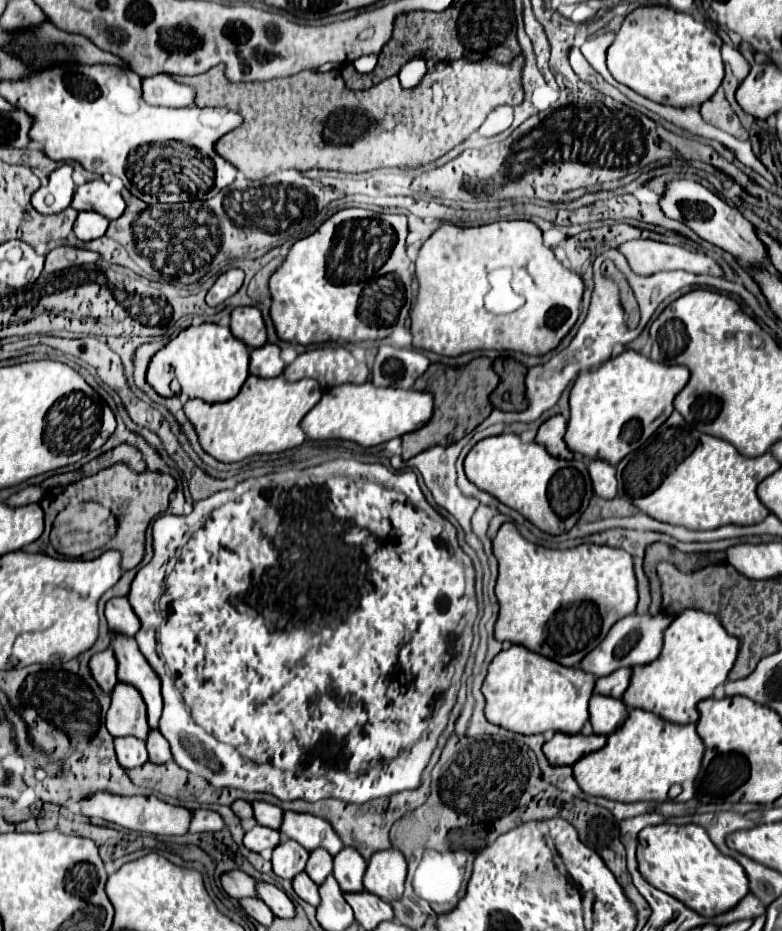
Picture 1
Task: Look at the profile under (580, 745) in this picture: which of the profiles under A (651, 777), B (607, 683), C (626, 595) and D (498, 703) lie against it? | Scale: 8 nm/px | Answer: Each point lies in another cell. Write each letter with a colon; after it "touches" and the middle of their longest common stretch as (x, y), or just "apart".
A: touches (591, 753)
B: apart
C: apart
D: touches (565, 732)

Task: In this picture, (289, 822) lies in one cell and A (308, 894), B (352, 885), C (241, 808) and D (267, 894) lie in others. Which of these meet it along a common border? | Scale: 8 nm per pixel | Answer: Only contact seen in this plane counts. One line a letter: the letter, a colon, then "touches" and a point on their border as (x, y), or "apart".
A: apart
B: touches (339, 851)
C: apart
D: apart

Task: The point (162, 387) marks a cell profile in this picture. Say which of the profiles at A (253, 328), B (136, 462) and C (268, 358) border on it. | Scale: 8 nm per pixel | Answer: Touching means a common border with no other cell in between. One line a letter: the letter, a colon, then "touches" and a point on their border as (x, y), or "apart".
A: touches (238, 338)
B: apart
C: touches (249, 362)

